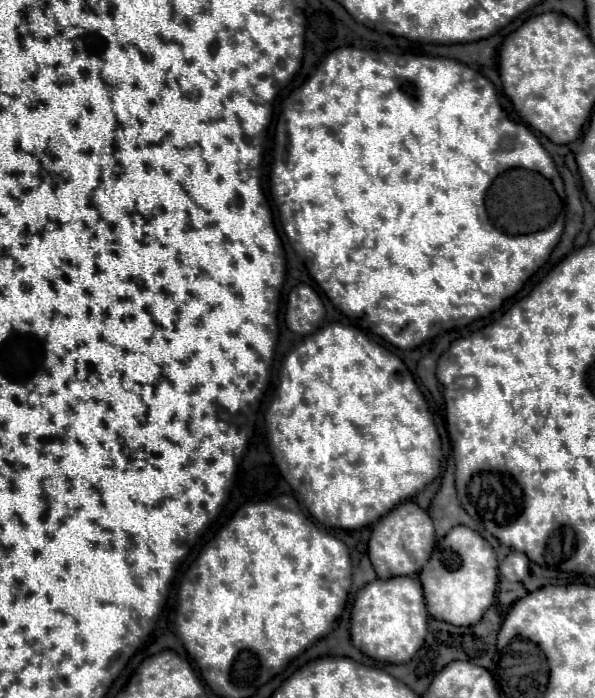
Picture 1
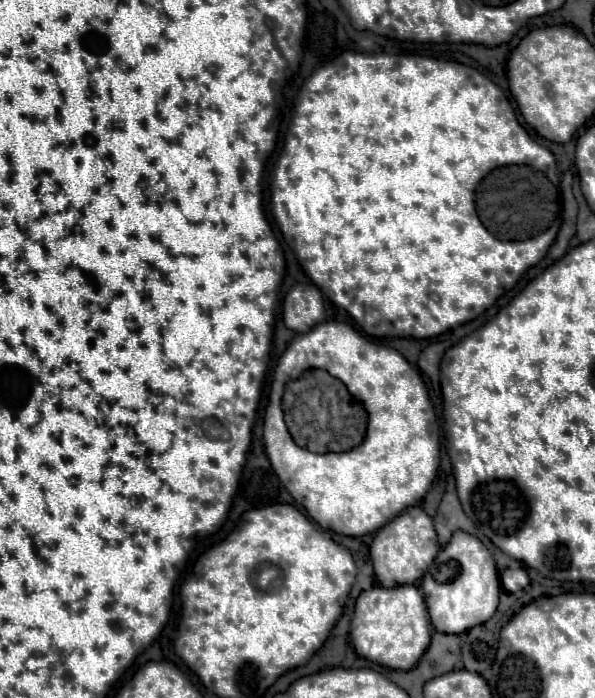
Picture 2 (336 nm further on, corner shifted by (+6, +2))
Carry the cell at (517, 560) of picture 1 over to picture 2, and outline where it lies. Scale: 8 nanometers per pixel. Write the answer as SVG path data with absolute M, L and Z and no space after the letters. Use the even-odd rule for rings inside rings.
M522 568L505 569L500 573L500 580L503 589L512 593L525 588L530 583L527 572Z

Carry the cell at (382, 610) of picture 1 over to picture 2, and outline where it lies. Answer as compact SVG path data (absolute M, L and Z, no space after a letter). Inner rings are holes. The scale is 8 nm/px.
M374 586L356 600L350 622L350 640L358 656L394 670L410 670L430 644L430 616L424 598L416 586L382 588Z

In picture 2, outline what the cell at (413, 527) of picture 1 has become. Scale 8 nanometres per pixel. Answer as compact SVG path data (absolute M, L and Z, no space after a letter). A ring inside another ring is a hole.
M412 506L406 508L402 514L398 514L398 518L392 518L386 526L382 526L382 530L374 534L370 546L370 560L380 586L392 588L400 584L416 584L428 570L430 562L436 558L438 550L440 546L432 518L422 508Z

